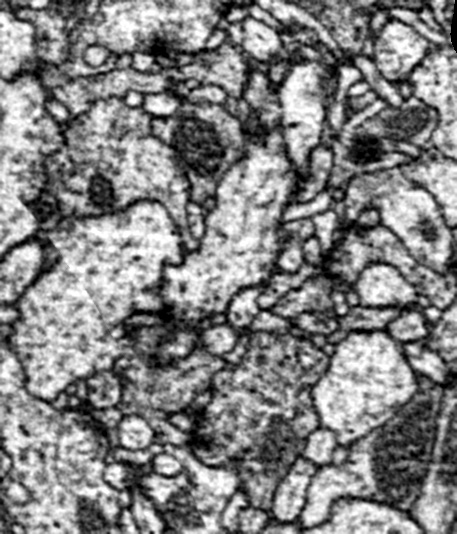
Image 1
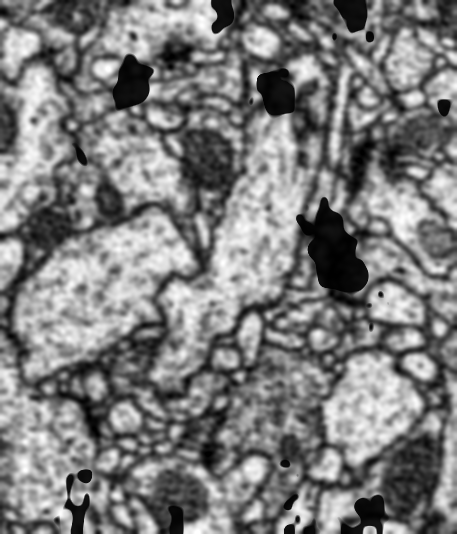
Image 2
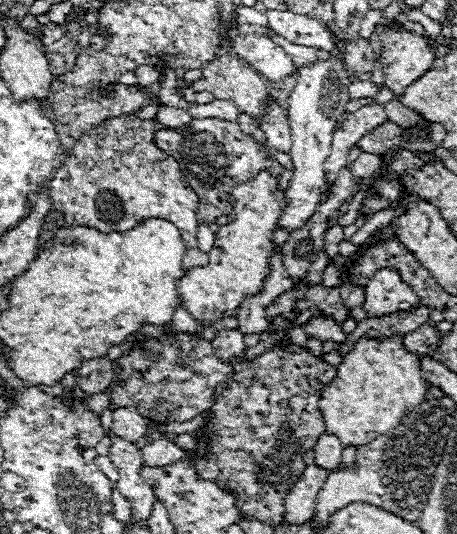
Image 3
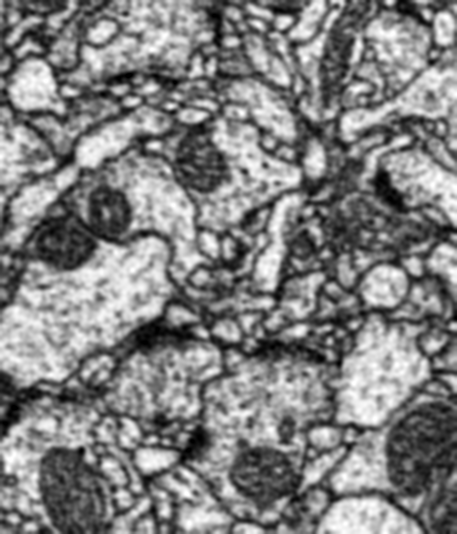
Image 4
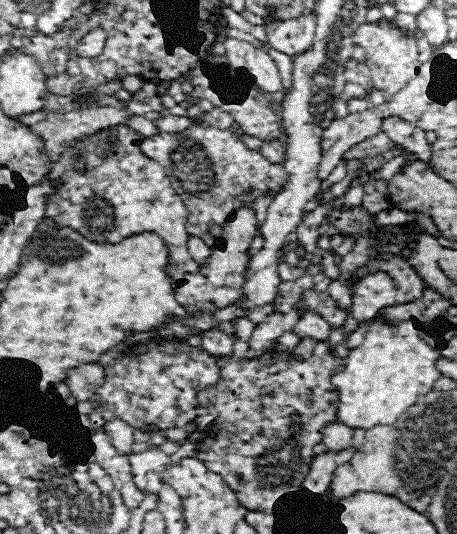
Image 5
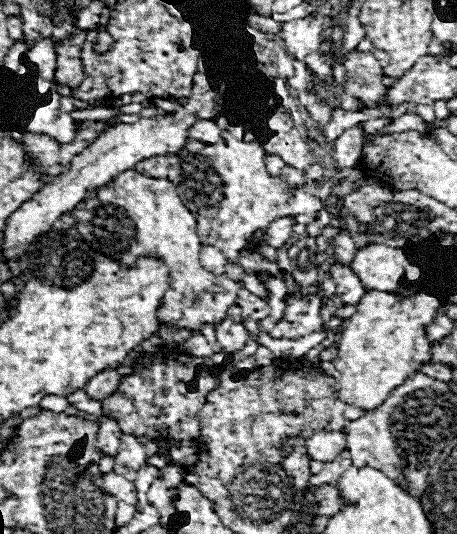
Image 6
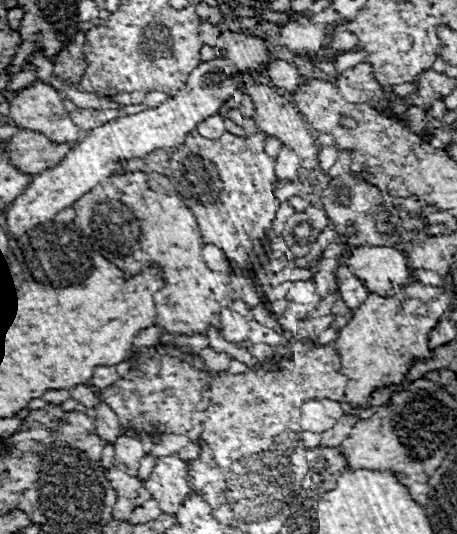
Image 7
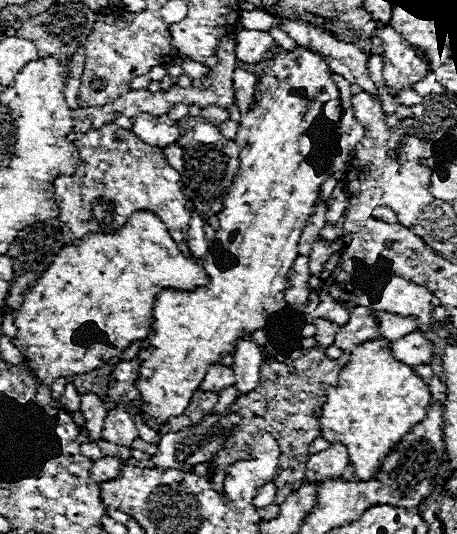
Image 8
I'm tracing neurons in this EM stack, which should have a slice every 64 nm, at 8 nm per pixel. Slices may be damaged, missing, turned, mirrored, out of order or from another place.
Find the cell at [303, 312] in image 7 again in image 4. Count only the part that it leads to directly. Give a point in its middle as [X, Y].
[299, 301]

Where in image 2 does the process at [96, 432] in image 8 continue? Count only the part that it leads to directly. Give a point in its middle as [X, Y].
[96, 384]

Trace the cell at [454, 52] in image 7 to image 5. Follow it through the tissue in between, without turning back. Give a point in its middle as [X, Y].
[432, 21]

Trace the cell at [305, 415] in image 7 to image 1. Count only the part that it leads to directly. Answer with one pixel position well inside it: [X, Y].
[319, 447]

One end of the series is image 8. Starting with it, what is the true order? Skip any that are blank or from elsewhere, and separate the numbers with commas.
8, 2, 1, 3, 5, 4, 6, 7

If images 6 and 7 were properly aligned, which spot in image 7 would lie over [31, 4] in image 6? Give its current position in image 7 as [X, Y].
[31, 0]

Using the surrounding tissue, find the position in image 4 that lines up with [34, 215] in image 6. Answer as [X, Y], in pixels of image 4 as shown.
[32, 200]

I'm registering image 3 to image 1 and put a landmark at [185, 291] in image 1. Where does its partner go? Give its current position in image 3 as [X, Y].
[193, 303]

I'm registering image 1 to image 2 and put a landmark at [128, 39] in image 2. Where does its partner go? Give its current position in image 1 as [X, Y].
[120, 27]

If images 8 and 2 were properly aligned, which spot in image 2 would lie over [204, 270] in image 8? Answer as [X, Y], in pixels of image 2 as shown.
[209, 256]

